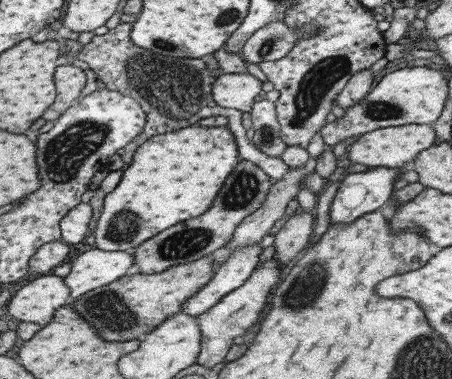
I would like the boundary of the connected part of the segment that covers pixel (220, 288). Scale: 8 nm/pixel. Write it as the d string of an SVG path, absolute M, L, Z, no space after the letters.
M260 244L247 246L243 249L239 248L234 253L234 256L226 261L224 266L218 268L216 277L209 282L209 285L204 287L196 297L192 297L189 301L186 301L184 311L182 312L197 317L202 313L207 313L207 311L214 308L226 295L229 295L233 290L239 289L244 283L247 283L247 280L255 273L255 270L258 269L259 264L265 257L266 250Z

